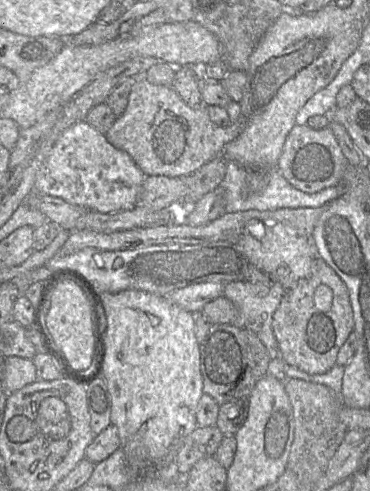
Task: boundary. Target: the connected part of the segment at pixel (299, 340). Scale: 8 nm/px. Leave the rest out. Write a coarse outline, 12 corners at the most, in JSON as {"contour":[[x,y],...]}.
{"contour":[[321,258],[272,327],[286,364],[336,365],[354,330],[344,280]]}

